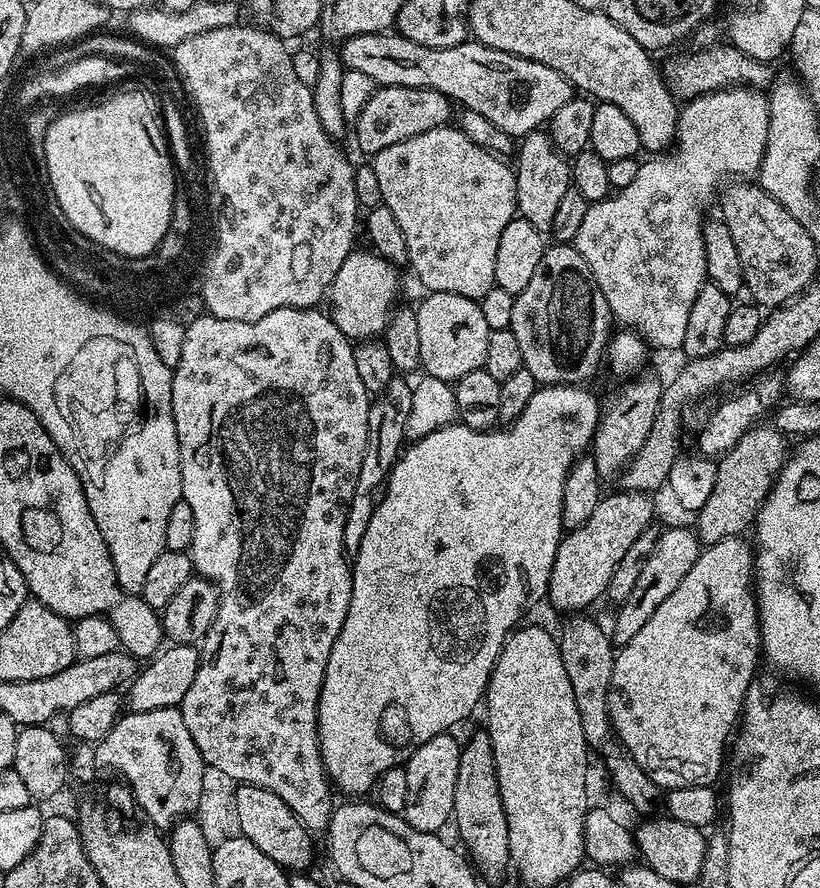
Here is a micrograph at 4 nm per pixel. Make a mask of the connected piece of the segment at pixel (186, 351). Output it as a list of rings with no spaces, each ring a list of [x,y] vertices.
[[[319,307],[314,308],[279,308],[278,310],[270,310],[270,314],[266,314],[266,318],[258,318],[254,322],[230,322],[226,318],[218,318],[217,316],[209,316],[203,314],[194,319],[186,326],[185,341],[182,345],[182,358],[179,359],[178,364],[172,369],[172,417],[174,418],[174,426],[178,434],[178,450],[180,451],[180,473],[182,474],[182,499],[190,506],[190,510],[194,510],[194,538],[192,539],[192,547],[190,555],[192,557],[192,567],[203,579],[216,587],[216,592],[220,596],[220,605],[216,611],[214,622],[210,626],[210,630],[204,635],[202,643],[199,645],[200,665],[197,668],[197,674],[194,677],[194,682],[190,685],[190,690],[187,690],[186,696],[182,698],[178,705],[180,713],[182,714],[182,722],[186,722],[186,730],[190,730],[190,738],[194,738],[194,746],[198,746],[198,750],[202,754],[205,765],[209,769],[217,768],[224,776],[229,776],[230,779],[236,780],[237,785],[253,784],[259,788],[270,790],[274,794],[278,794],[278,798],[282,798],[282,802],[286,802],[286,806],[290,806],[290,810],[294,810],[294,814],[300,821],[302,821],[309,832],[313,834],[323,833],[328,827],[328,822],[332,818],[332,809],[334,807],[333,801],[328,801],[328,788],[330,789],[330,781],[328,779],[328,772],[324,768],[322,762],[322,754],[320,753],[320,735],[318,734],[318,726],[316,719],[318,718],[318,702],[320,701],[320,691],[322,690],[322,682],[326,674],[326,666],[330,662],[330,650],[334,646],[334,642],[338,638],[338,634],[342,630],[342,622],[346,622],[346,614],[350,610],[350,598],[352,597],[352,565],[350,563],[349,553],[344,551],[344,543],[342,542],[342,530],[346,527],[346,514],[350,502],[356,493],[356,483],[358,482],[358,470],[362,470],[362,458],[366,454],[366,438],[368,437],[368,405],[370,403],[370,393],[366,386],[362,384],[361,375],[358,374],[355,366],[355,354],[353,352],[353,341],[347,340],[342,334],[342,330],[338,330],[338,326],[334,323],[331,315],[327,311],[321,310]]]

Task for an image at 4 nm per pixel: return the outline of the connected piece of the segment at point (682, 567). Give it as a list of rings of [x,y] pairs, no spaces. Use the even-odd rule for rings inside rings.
[[[665,527],[661,531],[656,548],[650,558],[646,558],[642,574],[638,574],[638,586],[634,586],[634,590],[630,590],[630,598],[626,598],[626,602],[622,602],[615,609],[616,621],[613,622],[612,628],[610,624],[610,632],[617,645],[630,642],[630,638],[634,638],[634,634],[638,634],[642,626],[646,626],[650,614],[654,614],[654,610],[658,610],[658,606],[662,606],[662,602],[666,602],[666,598],[670,598],[670,594],[678,590],[678,582],[682,582],[682,578],[690,574],[690,566],[694,566],[701,551],[700,537],[693,529],[691,532],[688,528]]]

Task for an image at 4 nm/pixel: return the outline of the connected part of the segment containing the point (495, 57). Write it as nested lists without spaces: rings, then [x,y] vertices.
[[[387,31],[371,32],[347,37],[340,48],[340,60],[345,69],[350,72],[361,72],[370,78],[373,85],[389,88],[429,88],[441,92],[443,96],[460,105],[469,108],[489,122],[494,122],[498,130],[506,130],[514,138],[522,138],[528,132],[534,132],[545,127],[540,121],[540,65],[530,58],[522,58],[514,54],[506,54],[502,50],[494,50],[479,42],[465,42],[458,46],[431,48],[418,46],[418,42],[410,42],[399,34],[389,34]]]

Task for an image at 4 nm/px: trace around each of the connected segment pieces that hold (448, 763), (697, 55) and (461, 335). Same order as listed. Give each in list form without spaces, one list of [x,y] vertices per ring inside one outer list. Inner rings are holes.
[[[452,734],[435,736],[430,742],[422,742],[406,765],[406,806],[402,813],[404,821],[419,832],[441,831],[444,823],[452,820],[454,810],[454,782],[458,782],[458,762],[462,744]]]
[[[713,43],[711,46],[701,47],[700,52],[688,52],[685,56],[676,56],[662,64],[664,81],[672,89],[673,96],[677,98],[691,98],[702,96],[706,92],[716,92],[719,88],[733,86],[747,86],[749,88],[767,89],[772,76],[773,65],[767,60],[750,58],[742,54],[742,50],[733,48],[731,43]]]
[[[428,292],[425,297],[421,304],[415,305],[418,338],[422,349],[420,368],[427,375],[449,382],[461,380],[463,376],[470,374],[470,370],[483,368],[486,362],[486,346],[490,343],[490,332],[479,303],[470,298],[462,298],[462,294],[446,294],[445,292]]]

